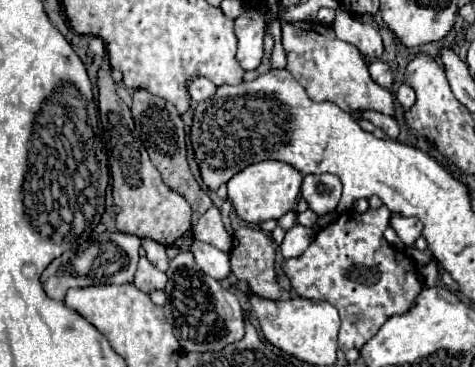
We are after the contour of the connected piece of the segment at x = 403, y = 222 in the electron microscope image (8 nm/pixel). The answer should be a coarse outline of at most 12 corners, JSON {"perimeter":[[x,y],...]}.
{"perimeter":[[391,212],[389,224],[403,240],[413,246],[423,230],[419,218]]}

